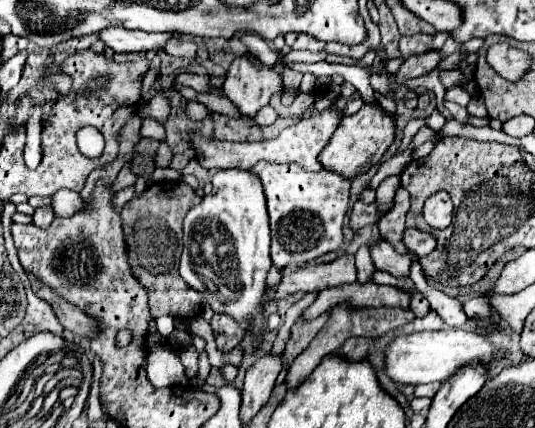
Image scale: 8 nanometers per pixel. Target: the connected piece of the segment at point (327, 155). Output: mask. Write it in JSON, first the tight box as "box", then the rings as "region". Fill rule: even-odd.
{"box":[322,105,396,181],"region":[[[364,105],[356,115],[344,117],[342,123],[338,125],[338,131],[334,131],[330,143],[322,149],[322,167],[350,181],[356,175],[366,173],[370,167],[380,163],[382,155],[392,145],[394,129],[396,129],[394,121],[396,121],[396,115],[390,115],[384,109],[370,107],[370,105]]]}

